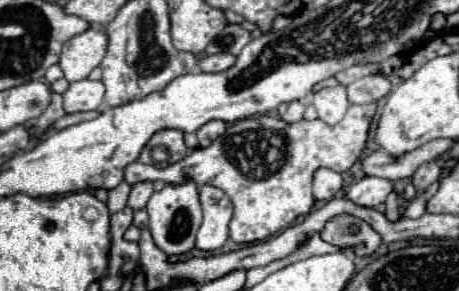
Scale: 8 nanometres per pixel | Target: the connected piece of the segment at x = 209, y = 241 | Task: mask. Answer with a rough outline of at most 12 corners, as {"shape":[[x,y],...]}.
{"shape":[[216,186],[200,188],[204,222],[196,248],[214,252],[228,240],[232,202]]}

